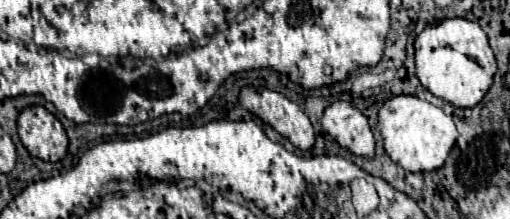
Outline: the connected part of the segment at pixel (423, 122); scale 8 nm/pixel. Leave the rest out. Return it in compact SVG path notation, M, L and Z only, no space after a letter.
M394 96L386 100L380 108L380 132L386 154L410 172L432 172L442 168L458 138L454 120L446 116L442 108L416 96Z

